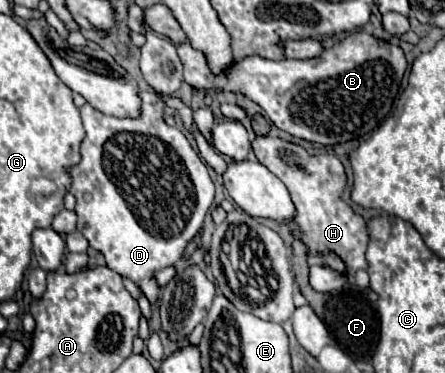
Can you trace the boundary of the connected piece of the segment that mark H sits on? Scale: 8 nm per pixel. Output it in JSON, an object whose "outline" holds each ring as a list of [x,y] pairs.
{"outline":[[[255,137],[253,141],[253,151],[257,155],[257,159],[277,177],[283,179],[285,187],[291,193],[291,199],[297,207],[297,215],[295,215],[295,225],[299,225],[301,235],[299,239],[309,247],[309,265],[323,265],[329,269],[335,269],[343,275],[355,275],[359,269],[367,269],[369,263],[365,259],[365,249],[369,247],[369,231],[367,231],[367,223],[363,221],[363,217],[355,215],[355,211],[341,201],[341,191],[343,191],[343,165],[335,155],[310,155],[304,147],[299,144],[287,143],[281,141],[279,137]]]}

